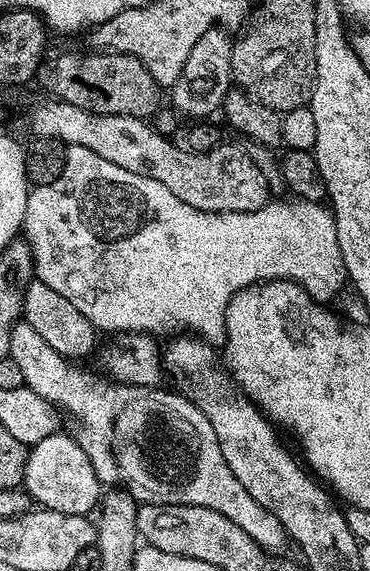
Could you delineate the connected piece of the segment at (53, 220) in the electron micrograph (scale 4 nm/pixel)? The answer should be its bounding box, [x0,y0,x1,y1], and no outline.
[23,146,347,348]

